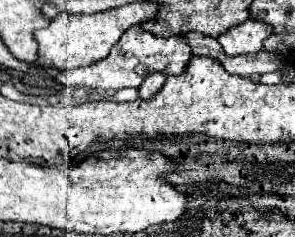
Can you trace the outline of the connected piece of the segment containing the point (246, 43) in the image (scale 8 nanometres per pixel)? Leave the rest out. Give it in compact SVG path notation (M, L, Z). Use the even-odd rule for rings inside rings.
M244 21L238 27L232 27L228 33L218 37L218 43L224 47L224 53L228 57L234 55L248 55L258 53L262 49L264 39L272 33L272 25L262 21Z

